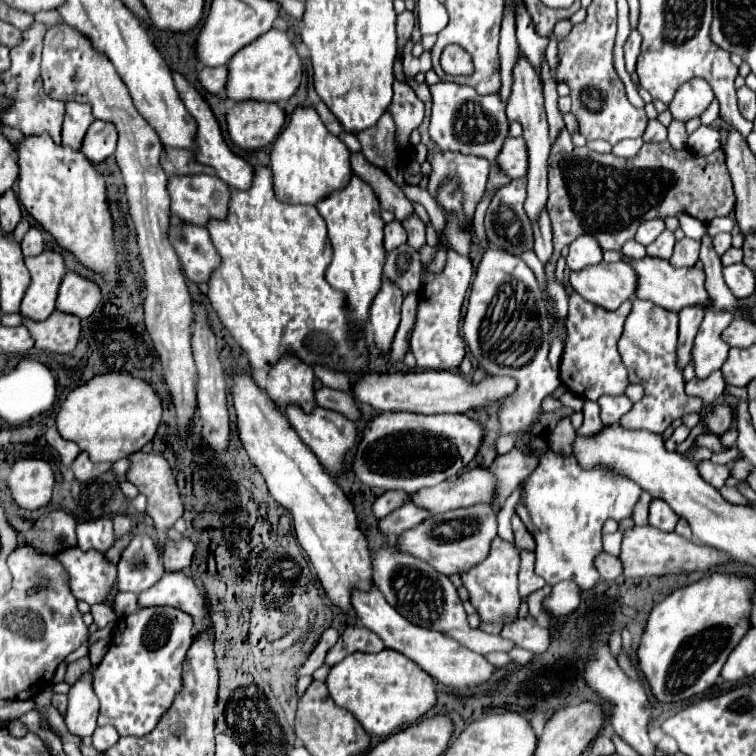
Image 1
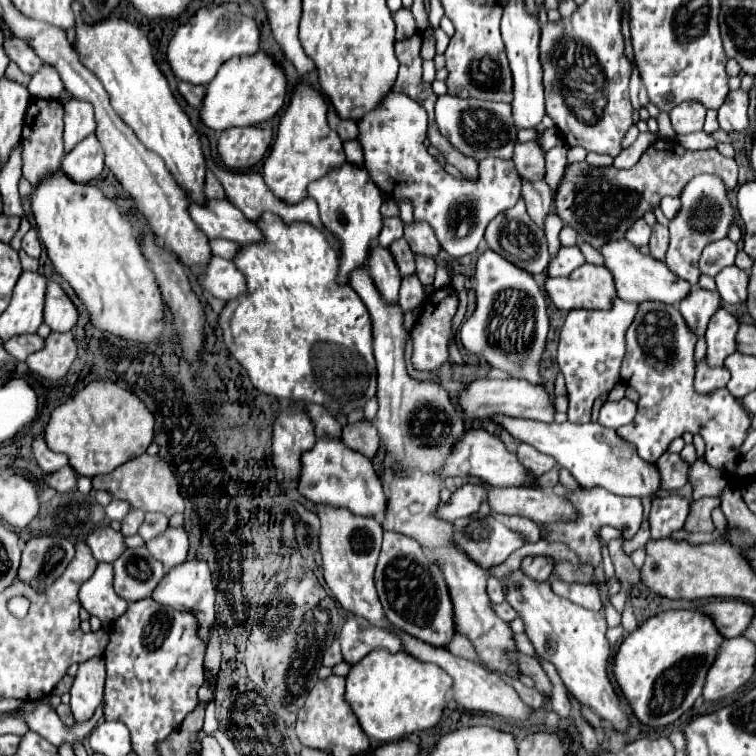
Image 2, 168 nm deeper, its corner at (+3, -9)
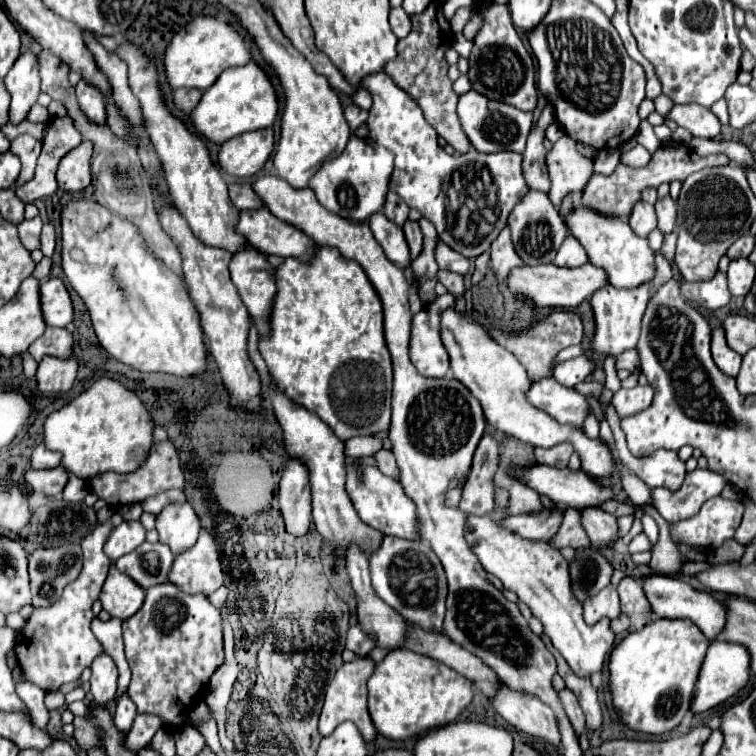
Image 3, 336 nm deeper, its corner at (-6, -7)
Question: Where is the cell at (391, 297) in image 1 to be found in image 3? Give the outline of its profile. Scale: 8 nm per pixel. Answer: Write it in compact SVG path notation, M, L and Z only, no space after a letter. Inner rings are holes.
M374 216L374 220L368 222L370 230L374 234L374 238L378 240L378 244L382 246L384 254L388 256L390 262L394 262L398 268L402 268L404 272L410 268L410 250L404 238L402 228L390 224L390 220L386 220L386 216Z

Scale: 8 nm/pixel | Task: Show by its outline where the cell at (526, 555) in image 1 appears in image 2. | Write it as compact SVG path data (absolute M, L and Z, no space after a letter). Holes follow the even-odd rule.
M527 556L521 562L521 570L537 582L545 582L553 572L553 560L549 556Z

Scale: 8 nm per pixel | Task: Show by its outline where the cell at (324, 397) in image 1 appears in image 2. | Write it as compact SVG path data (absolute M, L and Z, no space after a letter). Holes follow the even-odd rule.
M357 422L343 428L343 444L367 458L375 458L379 450L379 434L371 422Z

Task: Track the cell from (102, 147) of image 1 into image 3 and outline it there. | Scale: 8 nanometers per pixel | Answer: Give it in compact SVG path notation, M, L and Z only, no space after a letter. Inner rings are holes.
M84 140L78 148L68 152L68 156L62 158L62 164L58 166L58 186L66 192L82 192L92 182L90 172L90 158L94 152L94 144L90 140Z

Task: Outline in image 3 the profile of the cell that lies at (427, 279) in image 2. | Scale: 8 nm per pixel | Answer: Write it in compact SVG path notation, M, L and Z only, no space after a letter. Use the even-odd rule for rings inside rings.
M440 270L440 272L438 272L438 282L442 282L442 284L448 288L448 292L452 292L454 296L464 294L464 282L462 282L462 276L456 274L456 272Z

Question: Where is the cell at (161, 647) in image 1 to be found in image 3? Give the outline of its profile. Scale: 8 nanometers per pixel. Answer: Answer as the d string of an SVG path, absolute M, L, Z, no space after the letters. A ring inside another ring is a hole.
M158 584L158 588L148 588L142 608L122 622L124 630L124 650L126 660L132 670L132 682L128 686L128 696L136 704L138 714L152 714L162 720L168 730L178 730L186 716L204 692L210 676L218 666L224 662L222 650L222 626L220 626L220 612L210 604L204 596L186 596L174 584Z

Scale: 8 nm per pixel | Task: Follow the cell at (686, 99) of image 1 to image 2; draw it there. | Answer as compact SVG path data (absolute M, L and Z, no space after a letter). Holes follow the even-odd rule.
M683 102L675 106L671 112L671 124L677 134L691 134L703 130L705 122L705 108L699 102Z

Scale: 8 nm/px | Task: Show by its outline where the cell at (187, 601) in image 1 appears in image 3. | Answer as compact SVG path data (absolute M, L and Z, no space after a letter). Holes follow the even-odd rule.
M204 528L194 548L176 556L168 580L186 594L202 596L214 594L224 584L216 542Z

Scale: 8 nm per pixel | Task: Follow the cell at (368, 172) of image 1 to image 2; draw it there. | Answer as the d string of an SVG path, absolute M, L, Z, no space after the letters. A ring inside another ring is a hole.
M425 222L405 224L405 240L409 242L409 246L415 254L435 258L441 252L441 246L439 246L433 230Z

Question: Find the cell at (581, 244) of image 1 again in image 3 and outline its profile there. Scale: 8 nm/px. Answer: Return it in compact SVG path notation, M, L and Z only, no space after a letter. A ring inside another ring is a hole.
M568 234L554 258L554 264L564 266L564 268L578 268L578 266L584 266L586 262L588 262L586 250L572 234Z

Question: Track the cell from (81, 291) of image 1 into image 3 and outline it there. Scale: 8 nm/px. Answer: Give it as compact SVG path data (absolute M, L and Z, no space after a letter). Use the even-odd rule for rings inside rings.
M60 278L42 284L42 314L48 326L68 326L72 322L72 300Z

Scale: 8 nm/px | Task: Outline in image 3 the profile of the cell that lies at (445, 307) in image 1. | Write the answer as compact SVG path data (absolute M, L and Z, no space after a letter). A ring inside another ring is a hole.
M454 294L438 296L412 318L410 360L422 376L442 378L450 370L448 352L440 336L442 312L454 308Z

